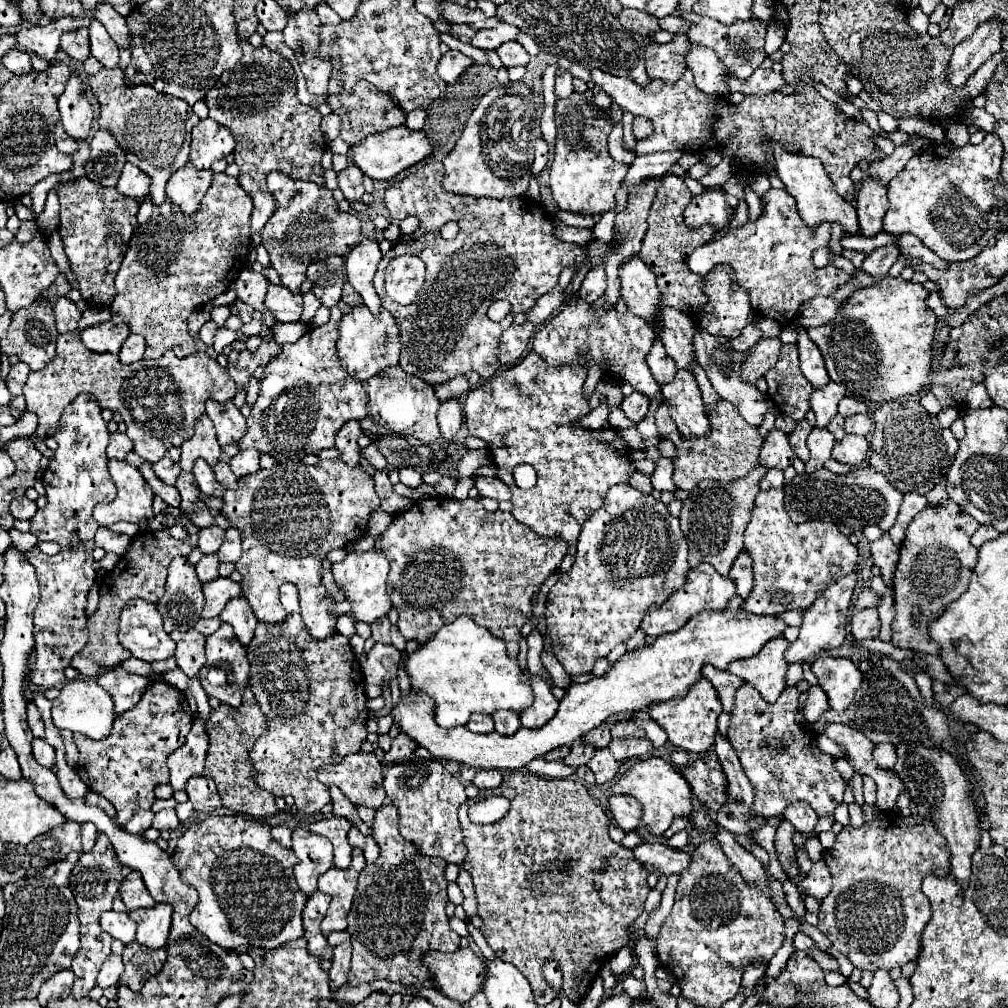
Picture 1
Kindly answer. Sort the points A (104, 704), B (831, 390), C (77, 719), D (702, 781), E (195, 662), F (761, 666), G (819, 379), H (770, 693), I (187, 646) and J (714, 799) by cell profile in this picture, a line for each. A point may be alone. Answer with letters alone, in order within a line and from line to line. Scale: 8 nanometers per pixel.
A C
B
D J
E I
F H
G

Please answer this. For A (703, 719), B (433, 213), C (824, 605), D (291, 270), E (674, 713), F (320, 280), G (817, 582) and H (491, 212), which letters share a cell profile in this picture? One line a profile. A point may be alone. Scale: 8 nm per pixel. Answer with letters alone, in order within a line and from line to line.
A E
B H
C
D
F
G

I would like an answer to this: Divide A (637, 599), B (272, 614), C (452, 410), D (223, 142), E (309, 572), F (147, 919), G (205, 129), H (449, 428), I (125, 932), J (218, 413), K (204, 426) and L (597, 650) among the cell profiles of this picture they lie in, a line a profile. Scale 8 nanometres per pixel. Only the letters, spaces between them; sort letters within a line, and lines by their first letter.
A L
B E
C H
D G
F
I
J
K

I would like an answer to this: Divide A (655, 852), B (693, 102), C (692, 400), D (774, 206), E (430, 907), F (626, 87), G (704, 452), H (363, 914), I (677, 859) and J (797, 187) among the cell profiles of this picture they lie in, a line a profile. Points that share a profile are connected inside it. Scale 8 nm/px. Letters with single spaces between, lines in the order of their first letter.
A I
B F
C
D
E H
G
J

